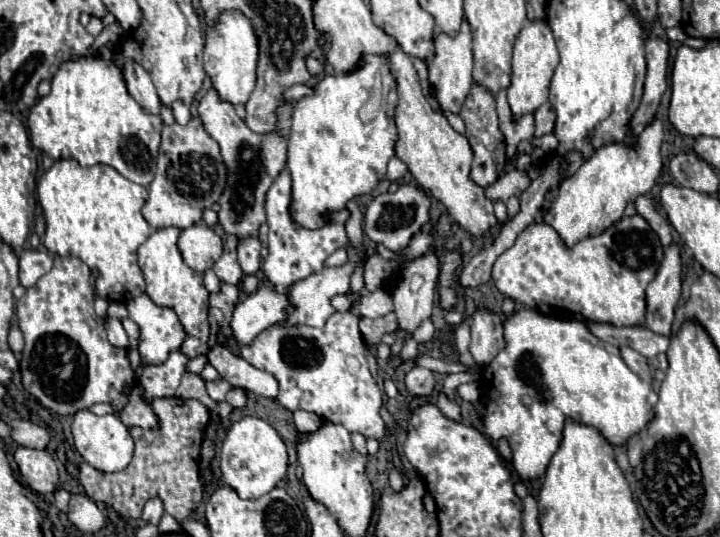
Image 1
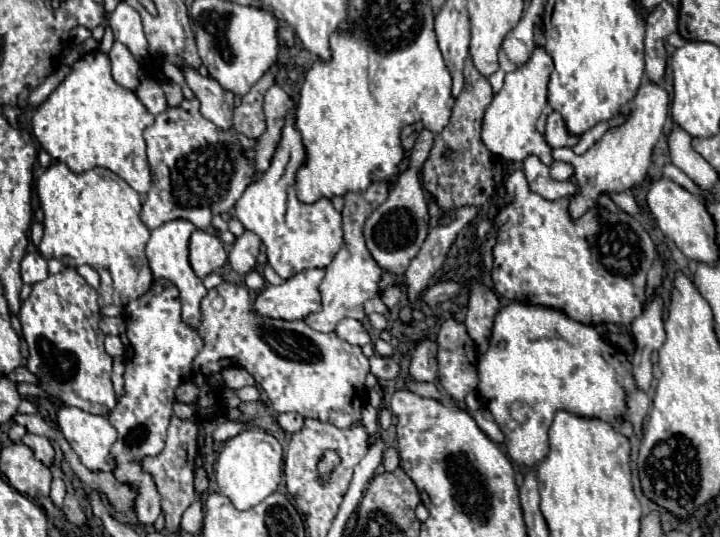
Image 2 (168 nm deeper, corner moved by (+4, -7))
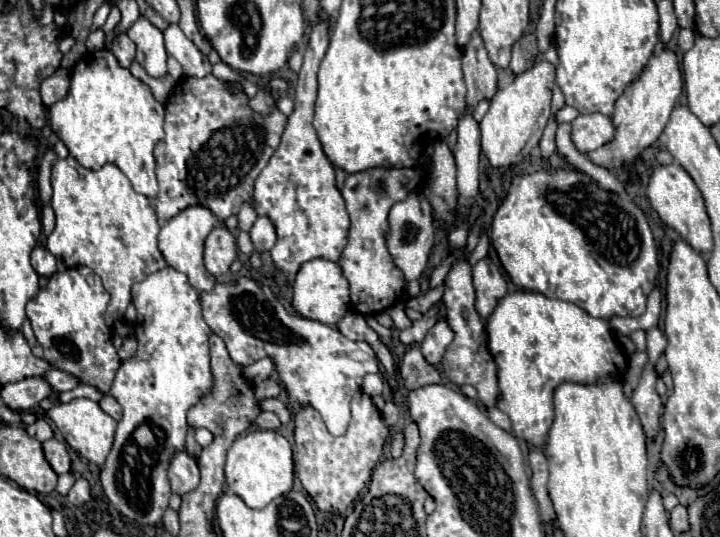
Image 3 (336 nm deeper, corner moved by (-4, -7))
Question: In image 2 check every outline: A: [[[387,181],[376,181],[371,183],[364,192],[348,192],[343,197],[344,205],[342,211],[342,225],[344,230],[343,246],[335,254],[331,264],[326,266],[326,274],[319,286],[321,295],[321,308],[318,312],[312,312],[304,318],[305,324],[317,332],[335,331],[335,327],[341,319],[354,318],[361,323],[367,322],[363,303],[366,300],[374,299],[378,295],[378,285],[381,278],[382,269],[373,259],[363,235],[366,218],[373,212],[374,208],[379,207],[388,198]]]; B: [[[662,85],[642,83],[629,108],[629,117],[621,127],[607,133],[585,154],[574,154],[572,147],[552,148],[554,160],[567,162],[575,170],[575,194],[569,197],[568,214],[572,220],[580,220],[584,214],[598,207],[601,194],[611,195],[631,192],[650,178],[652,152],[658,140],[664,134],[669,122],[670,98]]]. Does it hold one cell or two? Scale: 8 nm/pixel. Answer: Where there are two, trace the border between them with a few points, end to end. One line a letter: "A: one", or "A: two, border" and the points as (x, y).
A: one
B: one

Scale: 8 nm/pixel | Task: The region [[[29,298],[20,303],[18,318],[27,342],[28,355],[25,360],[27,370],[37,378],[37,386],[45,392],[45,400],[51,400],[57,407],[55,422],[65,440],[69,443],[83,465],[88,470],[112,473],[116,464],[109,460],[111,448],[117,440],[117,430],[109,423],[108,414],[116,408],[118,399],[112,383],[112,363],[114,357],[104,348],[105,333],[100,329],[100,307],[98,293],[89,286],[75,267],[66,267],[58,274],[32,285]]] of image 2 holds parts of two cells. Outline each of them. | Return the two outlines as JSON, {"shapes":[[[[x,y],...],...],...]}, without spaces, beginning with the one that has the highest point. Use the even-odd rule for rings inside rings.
{"shapes":[[[[66,267],[58,274],[32,285],[29,298],[20,303],[18,318],[27,342],[28,355],[25,360],[27,370],[37,378],[37,386],[45,392],[45,400],[51,400],[54,407],[72,406],[91,414],[108,417],[116,408],[118,399],[112,383],[112,363],[114,357],[104,348],[105,333],[100,329],[100,307],[98,293],[89,286],[75,267]]],[[[57,406],[57,422],[55,422],[65,440],[69,443],[77,456],[81,459],[83,465],[88,470],[112,473],[116,468],[116,464],[109,460],[111,448],[117,440],[117,430],[109,423],[108,417],[91,414],[77,407]]]]}

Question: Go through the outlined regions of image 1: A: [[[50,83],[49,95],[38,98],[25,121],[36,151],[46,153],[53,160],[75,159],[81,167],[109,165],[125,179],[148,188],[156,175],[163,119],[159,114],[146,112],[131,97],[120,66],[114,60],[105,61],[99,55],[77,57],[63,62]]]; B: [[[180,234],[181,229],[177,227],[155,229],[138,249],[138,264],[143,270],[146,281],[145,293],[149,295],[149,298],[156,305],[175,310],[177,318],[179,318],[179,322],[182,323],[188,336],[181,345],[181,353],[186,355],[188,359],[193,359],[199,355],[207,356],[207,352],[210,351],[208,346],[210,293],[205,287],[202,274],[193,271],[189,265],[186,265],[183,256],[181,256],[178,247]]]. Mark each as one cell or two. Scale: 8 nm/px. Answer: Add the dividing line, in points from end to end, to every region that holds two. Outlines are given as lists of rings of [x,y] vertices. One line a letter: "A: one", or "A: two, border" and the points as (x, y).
A: one
B: one

